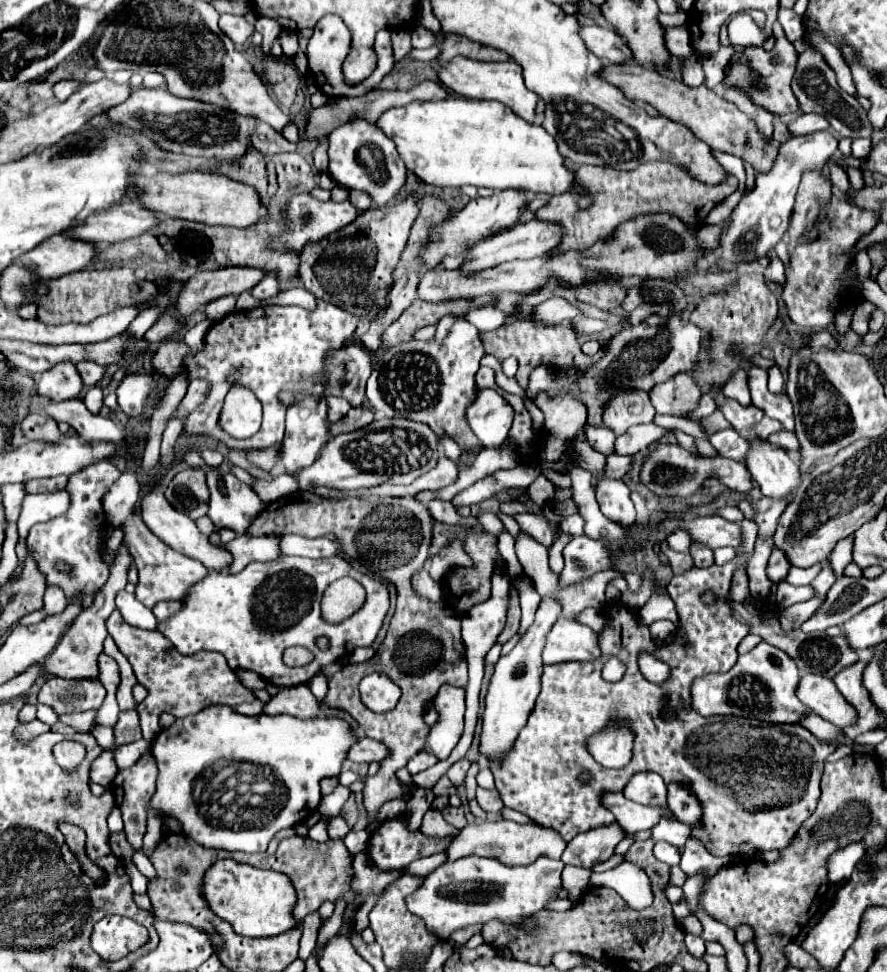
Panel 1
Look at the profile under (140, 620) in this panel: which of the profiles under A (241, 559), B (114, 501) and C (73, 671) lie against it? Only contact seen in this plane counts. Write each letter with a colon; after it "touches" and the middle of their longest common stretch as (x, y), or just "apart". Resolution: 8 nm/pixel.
A: apart
B: touches (140, 602)
C: touches (115, 597)

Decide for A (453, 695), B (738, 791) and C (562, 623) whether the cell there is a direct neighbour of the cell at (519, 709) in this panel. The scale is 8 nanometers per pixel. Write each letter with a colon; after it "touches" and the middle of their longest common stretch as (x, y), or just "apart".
A: apart
B: touches (526, 720)
C: touches (545, 639)

